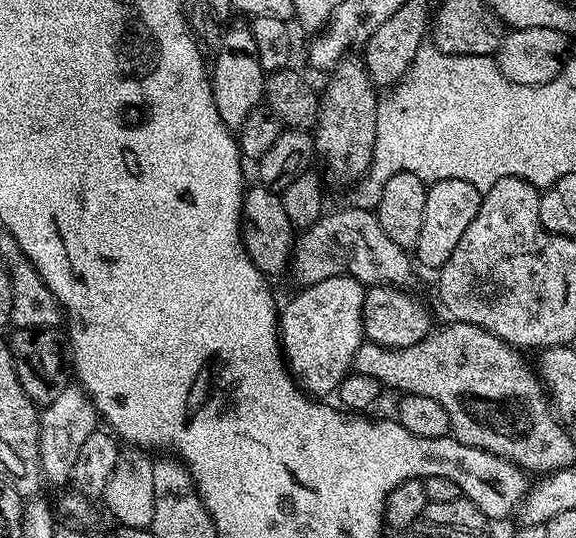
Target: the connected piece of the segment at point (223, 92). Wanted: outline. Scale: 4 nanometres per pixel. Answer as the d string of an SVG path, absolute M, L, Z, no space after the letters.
M251 26L227 28L223 32L223 38L218 46L220 56L216 64L211 64L210 78L214 103L218 109L218 115L229 129L239 129L261 106L266 95L266 73L258 61L258 49L254 43Z

